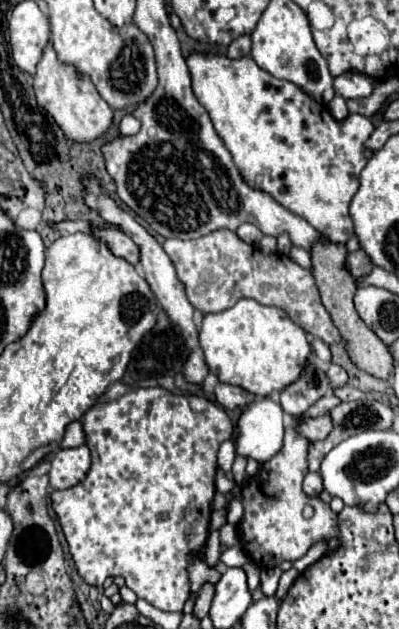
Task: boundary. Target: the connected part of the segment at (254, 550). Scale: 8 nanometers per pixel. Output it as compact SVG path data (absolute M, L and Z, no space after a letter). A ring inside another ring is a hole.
M285 428L283 448L271 460L259 464L257 476L249 478L249 482L241 488L243 518L239 522L239 532L243 548L259 568L279 566L285 560L295 562L297 558L305 556L313 542L337 536L337 524L333 524L335 512L331 512L329 504L325 504L321 498L309 498L301 490L303 478L309 472L307 446L309 440L297 436L293 428ZM307 504L313 506L313 518L303 516L303 508Z

